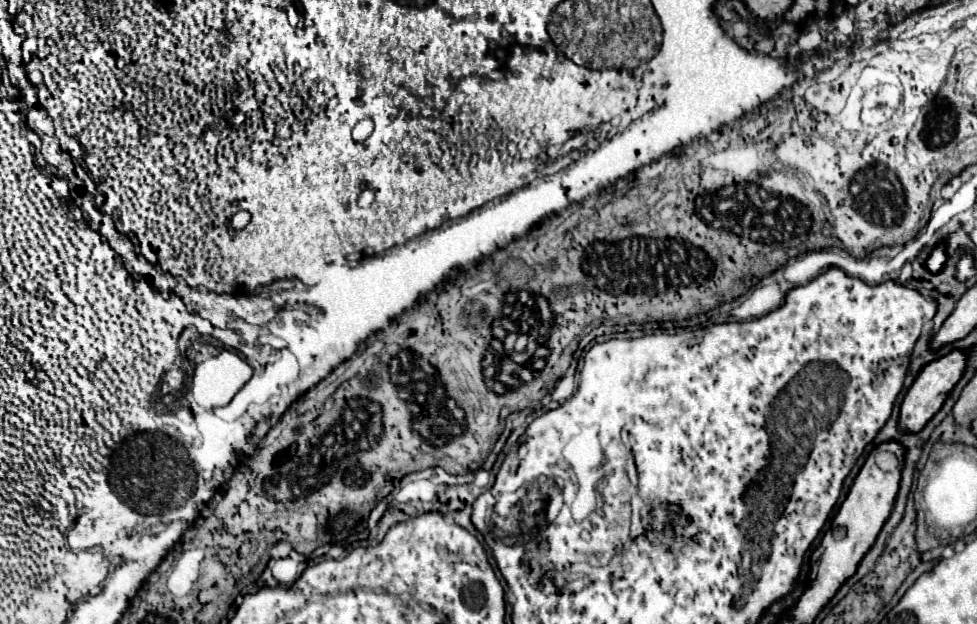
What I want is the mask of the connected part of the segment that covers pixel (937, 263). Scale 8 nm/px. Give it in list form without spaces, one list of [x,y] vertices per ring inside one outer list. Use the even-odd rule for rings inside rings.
[[[940,244],[932,254],[930,254],[930,258],[928,258],[928,262],[926,262],[926,266],[928,266],[928,270],[930,272],[940,272],[942,270],[942,266],[944,266],[944,262],[946,262],[946,254],[944,254],[944,244]]]

